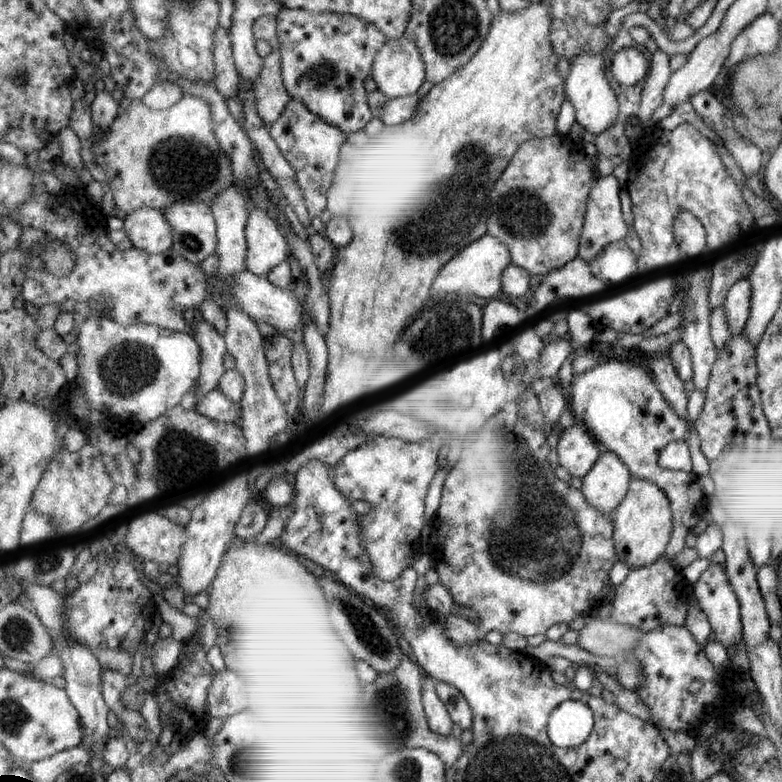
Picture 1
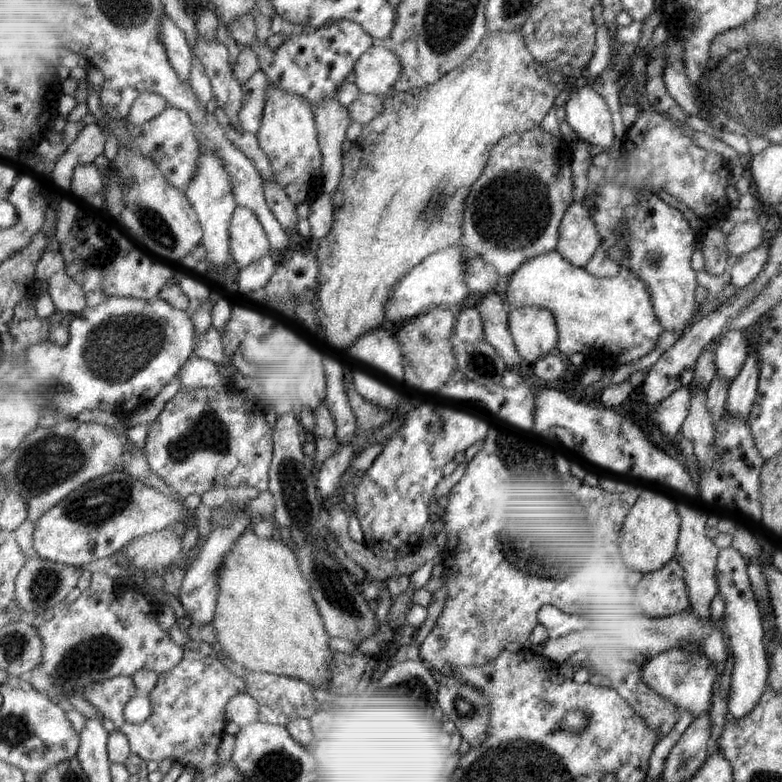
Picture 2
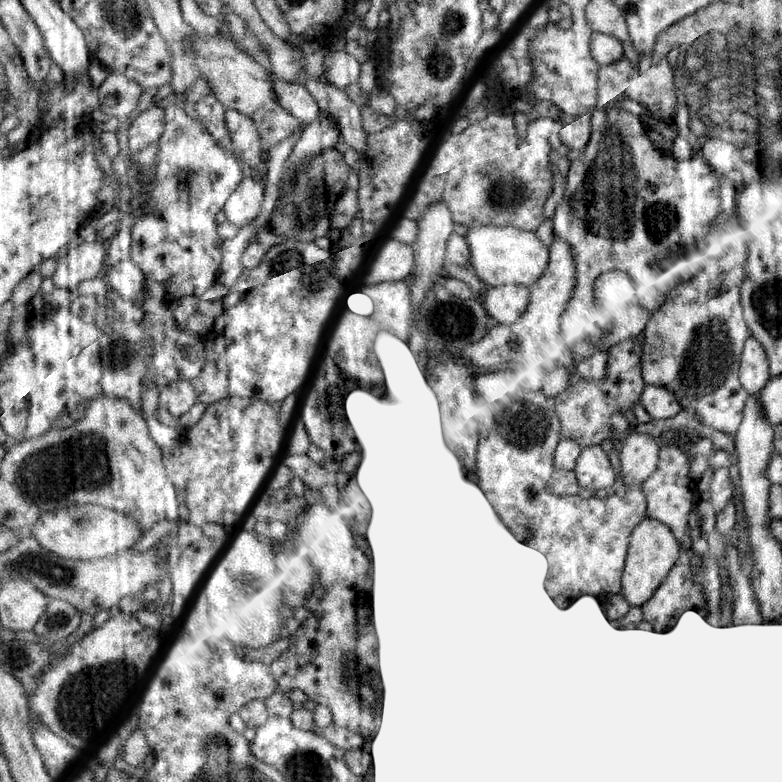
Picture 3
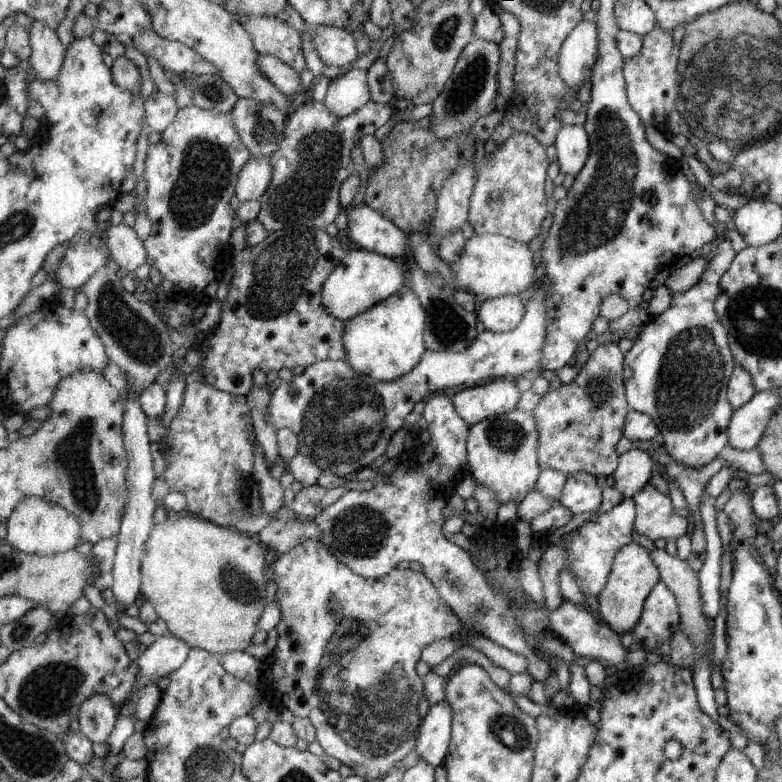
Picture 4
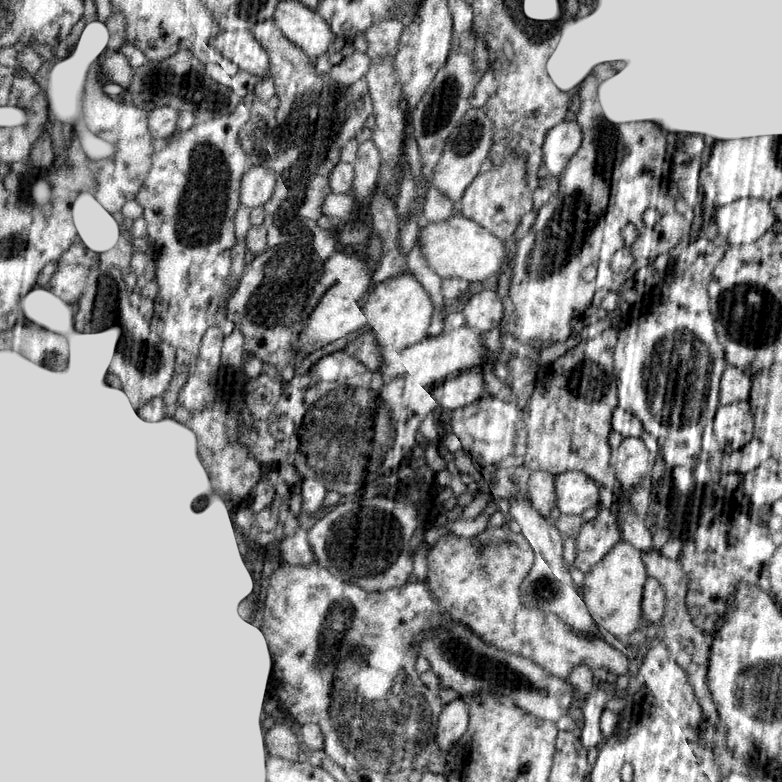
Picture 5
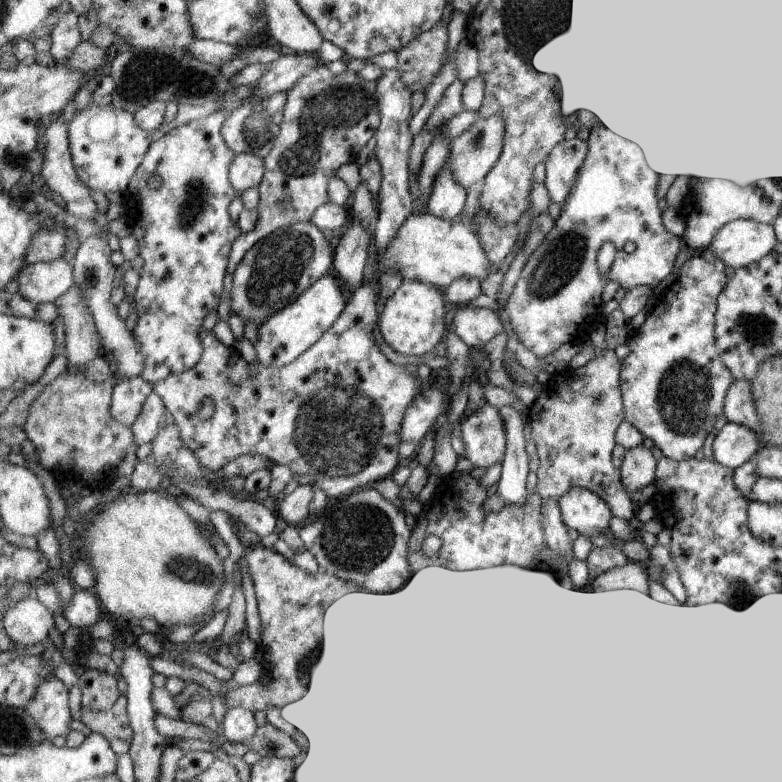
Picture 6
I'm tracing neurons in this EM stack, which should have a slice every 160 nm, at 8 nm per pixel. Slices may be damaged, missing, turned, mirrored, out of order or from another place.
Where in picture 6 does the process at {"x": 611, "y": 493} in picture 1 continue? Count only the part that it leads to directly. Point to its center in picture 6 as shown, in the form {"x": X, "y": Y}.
{"x": 640, "y": 468}

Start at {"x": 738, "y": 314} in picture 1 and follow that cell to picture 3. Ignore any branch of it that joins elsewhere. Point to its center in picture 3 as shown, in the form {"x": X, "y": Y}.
{"x": 754, "y": 373}

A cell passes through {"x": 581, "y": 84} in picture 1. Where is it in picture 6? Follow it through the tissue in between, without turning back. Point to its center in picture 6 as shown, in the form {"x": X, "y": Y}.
{"x": 566, "y": 161}

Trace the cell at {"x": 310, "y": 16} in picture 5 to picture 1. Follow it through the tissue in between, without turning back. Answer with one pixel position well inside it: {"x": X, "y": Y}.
{"x": 399, "y": 70}

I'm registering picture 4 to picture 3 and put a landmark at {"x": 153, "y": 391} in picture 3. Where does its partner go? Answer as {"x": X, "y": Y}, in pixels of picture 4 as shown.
{"x": 137, "y": 389}

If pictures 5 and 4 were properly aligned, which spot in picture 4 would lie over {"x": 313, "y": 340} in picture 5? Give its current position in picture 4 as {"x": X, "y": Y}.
{"x": 307, "y": 330}

